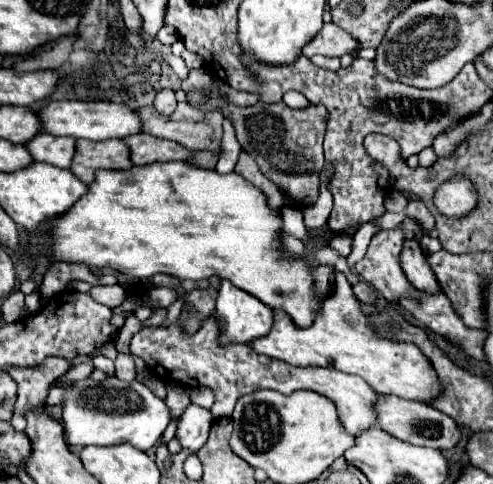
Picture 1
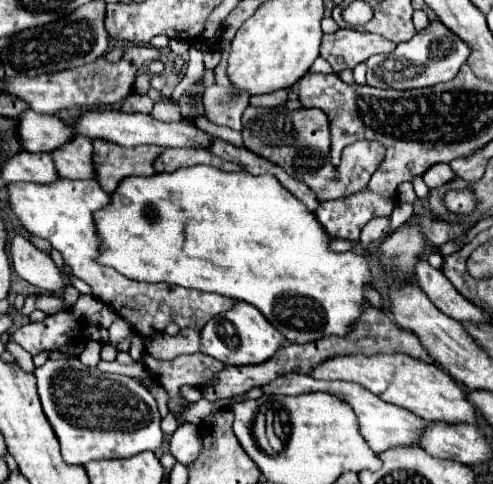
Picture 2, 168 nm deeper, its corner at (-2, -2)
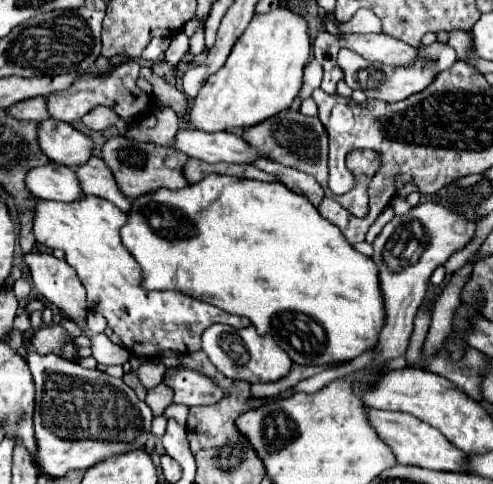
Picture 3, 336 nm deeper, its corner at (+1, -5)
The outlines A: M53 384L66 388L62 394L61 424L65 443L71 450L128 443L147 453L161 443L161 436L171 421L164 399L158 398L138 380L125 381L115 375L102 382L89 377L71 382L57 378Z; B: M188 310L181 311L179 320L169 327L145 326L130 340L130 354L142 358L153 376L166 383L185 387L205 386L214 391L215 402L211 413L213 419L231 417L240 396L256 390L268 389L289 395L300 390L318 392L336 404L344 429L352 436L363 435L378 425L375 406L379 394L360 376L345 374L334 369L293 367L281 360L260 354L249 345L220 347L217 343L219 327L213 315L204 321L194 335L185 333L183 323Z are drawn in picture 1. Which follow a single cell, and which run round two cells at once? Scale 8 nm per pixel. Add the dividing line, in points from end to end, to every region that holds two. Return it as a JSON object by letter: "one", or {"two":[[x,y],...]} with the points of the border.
{"A":"one","B":"one"}

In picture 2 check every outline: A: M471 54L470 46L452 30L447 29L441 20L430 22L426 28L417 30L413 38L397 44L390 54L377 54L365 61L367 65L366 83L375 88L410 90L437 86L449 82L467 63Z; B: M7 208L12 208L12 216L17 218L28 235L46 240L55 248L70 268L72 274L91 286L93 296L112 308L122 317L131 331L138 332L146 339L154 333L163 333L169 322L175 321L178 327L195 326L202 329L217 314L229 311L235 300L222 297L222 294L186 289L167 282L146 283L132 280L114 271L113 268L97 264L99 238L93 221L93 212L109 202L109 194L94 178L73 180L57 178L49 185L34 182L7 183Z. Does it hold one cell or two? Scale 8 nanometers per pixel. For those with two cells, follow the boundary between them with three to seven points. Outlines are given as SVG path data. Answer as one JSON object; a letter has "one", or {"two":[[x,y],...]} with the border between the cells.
{"A":"one","B":"one"}

